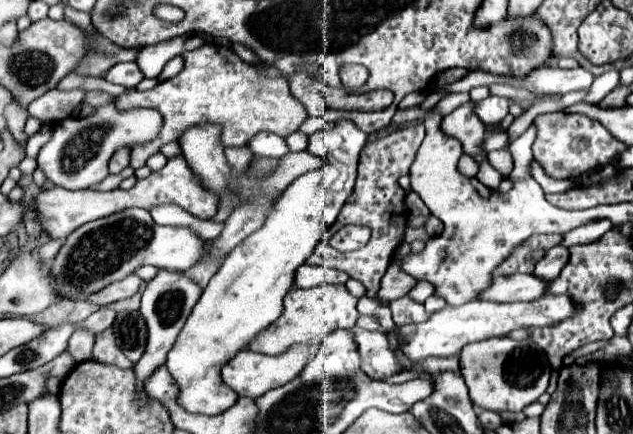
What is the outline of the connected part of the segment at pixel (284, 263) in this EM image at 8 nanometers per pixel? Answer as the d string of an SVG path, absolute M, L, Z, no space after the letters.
M338 118L332 124L324 126L324 130L318 130L316 134L308 136L308 152L324 160L324 166L318 170L310 170L308 174L298 176L274 202L274 210L266 216L266 222L262 224L260 230L250 234L242 244L238 244L224 260L220 270L212 276L210 284L202 292L198 304L194 306L190 318L186 320L182 332L178 334L178 340L174 342L166 368L180 386L180 406L184 406L192 414L206 414L206 416L216 416L226 412L230 406L236 404L238 394L224 386L220 378L222 366L236 356L238 350L246 348L248 342L266 330L284 310L282 300L288 294L288 290L294 284L294 274L296 268L304 264L304 260L312 254L316 242L320 240L322 232L330 228L344 206L344 202L350 198L354 180L356 180L356 166L358 166L358 154L368 142L368 134L362 132L352 120L348 118Z

